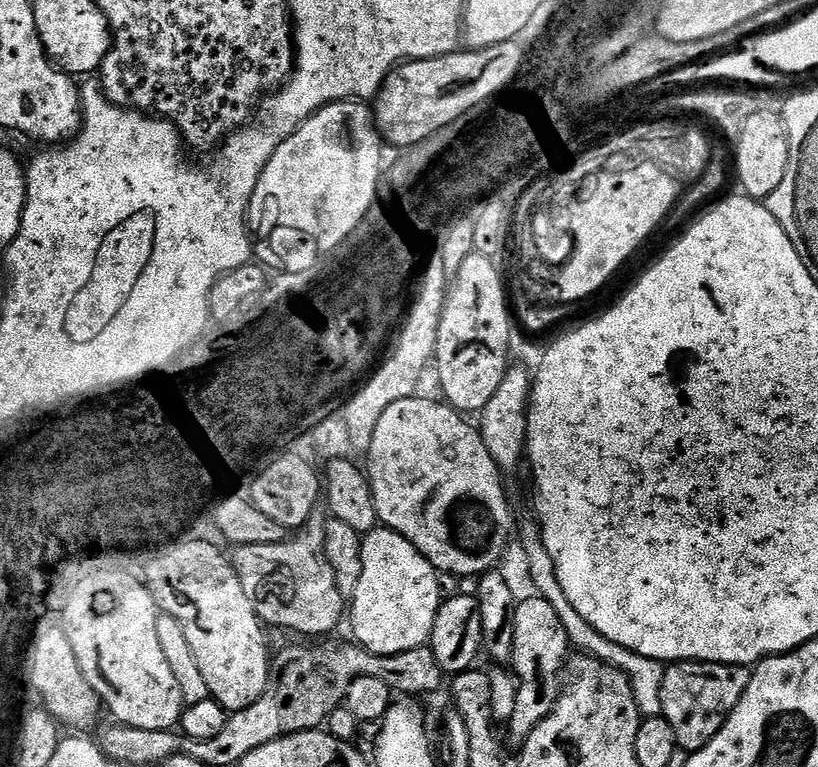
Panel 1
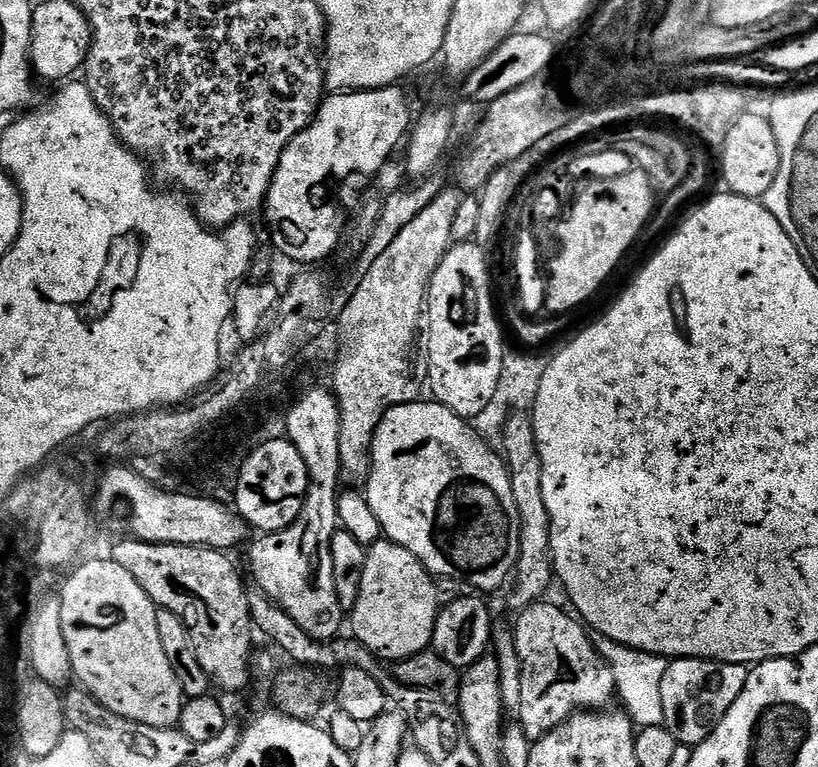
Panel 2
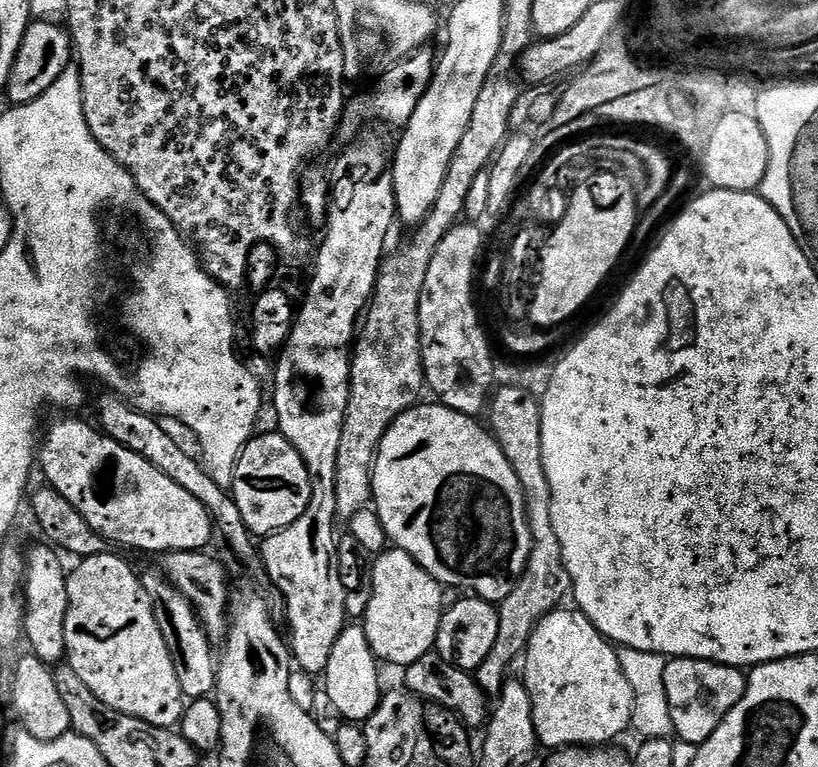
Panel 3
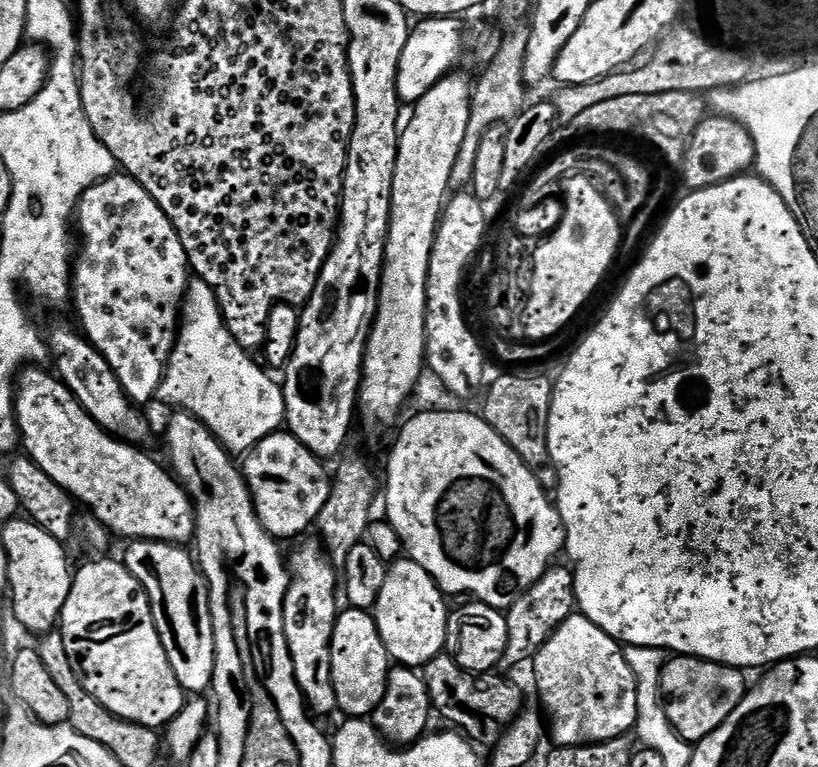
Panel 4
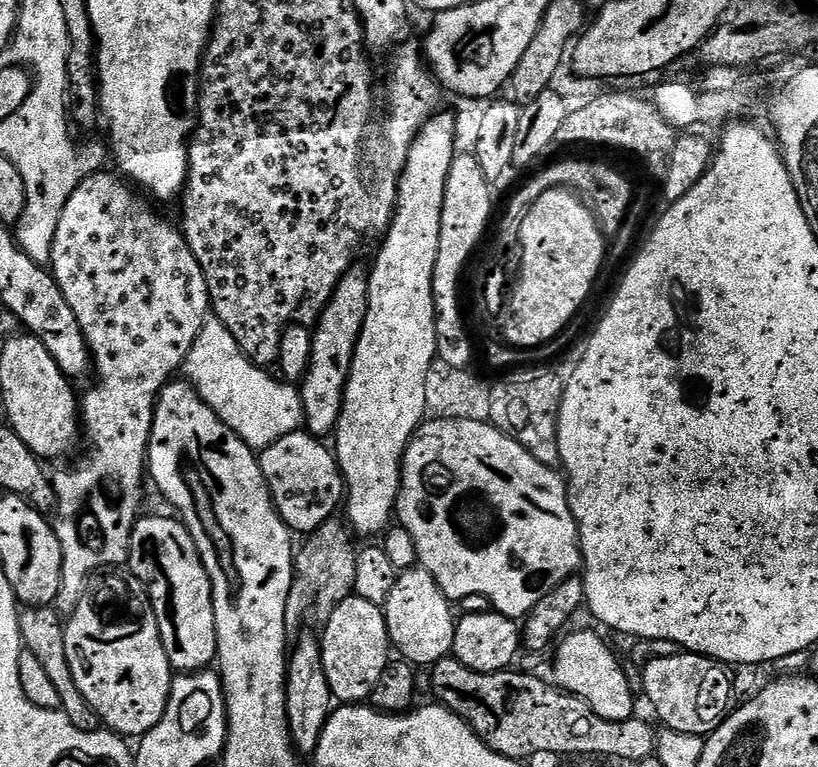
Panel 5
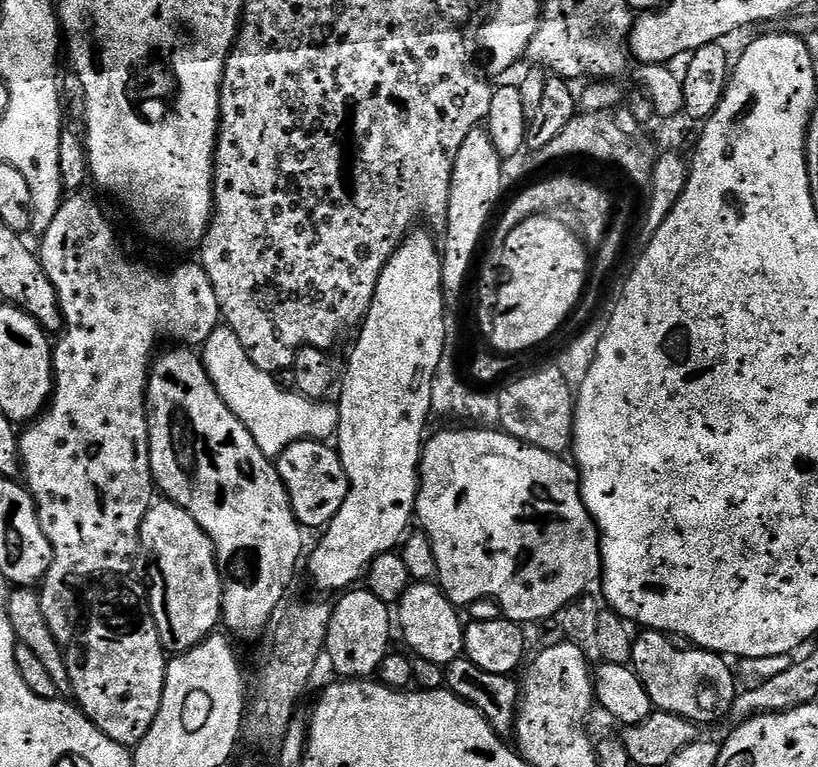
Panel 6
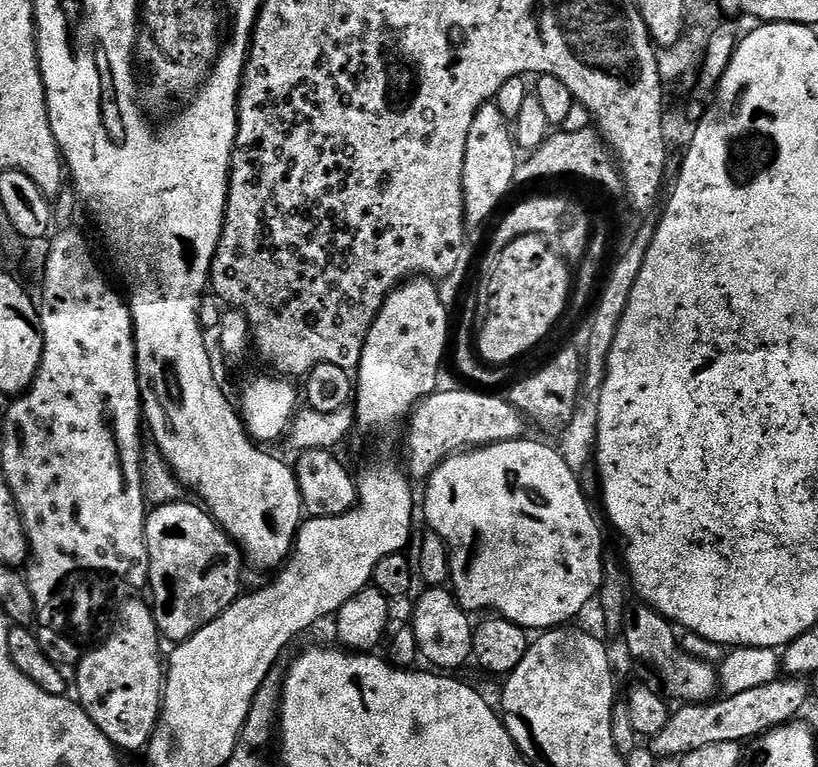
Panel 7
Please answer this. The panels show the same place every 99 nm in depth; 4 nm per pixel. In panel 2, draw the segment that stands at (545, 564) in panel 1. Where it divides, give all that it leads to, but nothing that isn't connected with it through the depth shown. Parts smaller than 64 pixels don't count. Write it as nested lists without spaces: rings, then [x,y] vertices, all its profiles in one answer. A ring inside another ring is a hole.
[[[601,632],[591,633],[592,644],[604,667],[614,674],[616,696],[621,700],[623,711],[628,713],[637,729],[658,726],[664,723],[662,714],[662,674],[666,674],[669,661],[653,652],[643,652],[637,648],[626,646],[622,642],[614,642]]]

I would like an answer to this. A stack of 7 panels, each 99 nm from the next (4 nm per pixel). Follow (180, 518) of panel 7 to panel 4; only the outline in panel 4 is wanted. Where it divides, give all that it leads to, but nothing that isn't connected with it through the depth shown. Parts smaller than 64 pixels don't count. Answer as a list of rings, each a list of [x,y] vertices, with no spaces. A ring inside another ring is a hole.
[[[133,540],[127,547],[128,553],[122,556],[122,563],[146,590],[154,614],[154,626],[158,630],[158,638],[162,638],[162,650],[166,650],[166,658],[170,658],[174,678],[178,678],[185,693],[207,693],[214,678],[216,647],[204,573],[200,571],[193,553],[188,553],[189,549],[179,544]]]

